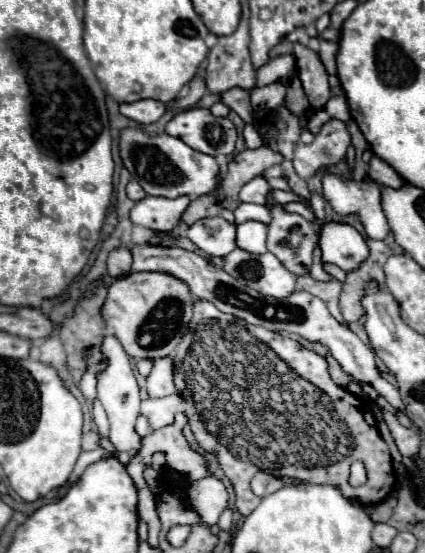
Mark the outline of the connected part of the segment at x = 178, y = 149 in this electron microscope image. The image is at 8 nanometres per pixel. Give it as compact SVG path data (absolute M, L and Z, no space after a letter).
M126 128L120 136L120 156L132 178L144 188L150 196L162 198L200 198L216 190L216 182L220 182L220 168L216 158L210 154L192 150L182 140L172 138L168 134L148 136L140 128Z

